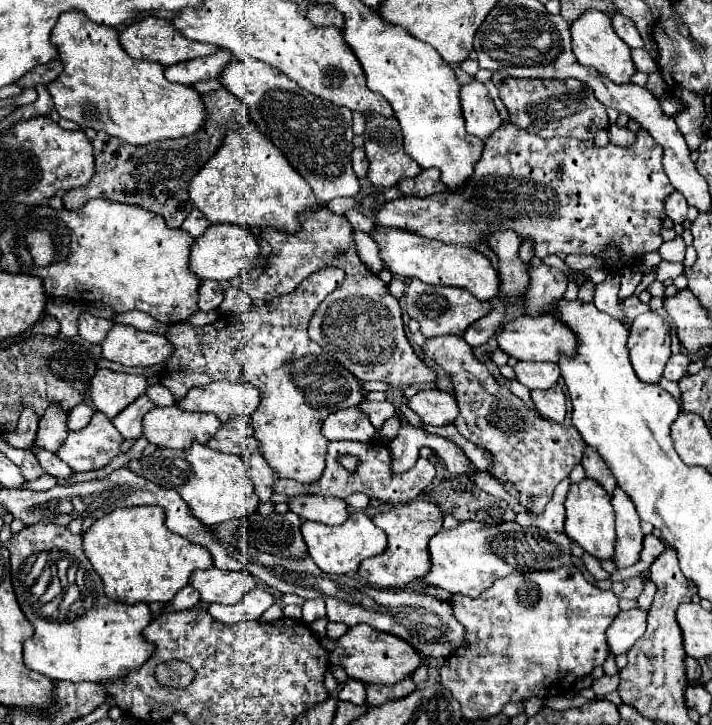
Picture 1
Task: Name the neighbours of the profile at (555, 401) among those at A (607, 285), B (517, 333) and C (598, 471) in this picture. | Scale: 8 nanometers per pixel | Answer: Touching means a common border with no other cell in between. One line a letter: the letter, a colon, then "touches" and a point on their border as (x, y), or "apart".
A: apart
B: apart
C: apart

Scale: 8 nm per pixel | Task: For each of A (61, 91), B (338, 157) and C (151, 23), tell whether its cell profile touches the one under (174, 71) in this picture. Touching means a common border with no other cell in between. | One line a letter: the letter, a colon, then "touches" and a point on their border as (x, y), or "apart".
A: touches (173, 81)
B: touches (223, 67)
C: touches (191, 58)

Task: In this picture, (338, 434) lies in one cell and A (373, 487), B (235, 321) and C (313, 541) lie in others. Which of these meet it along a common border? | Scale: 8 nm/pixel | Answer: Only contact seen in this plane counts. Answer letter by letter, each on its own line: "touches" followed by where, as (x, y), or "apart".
A: touches (352, 440)
B: touches (330, 414)
C: apart

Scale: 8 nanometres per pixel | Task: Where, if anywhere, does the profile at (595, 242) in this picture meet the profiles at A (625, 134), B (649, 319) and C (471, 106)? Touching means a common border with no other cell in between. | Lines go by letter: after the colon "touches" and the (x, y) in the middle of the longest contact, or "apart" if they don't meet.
A: touches (623, 145)
B: apart
C: touches (493, 132)

